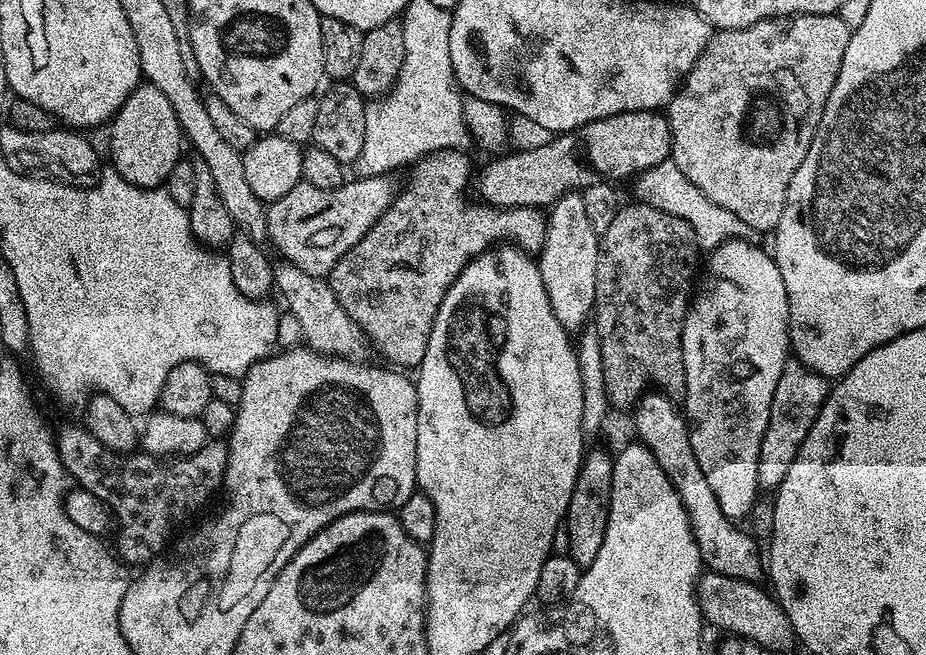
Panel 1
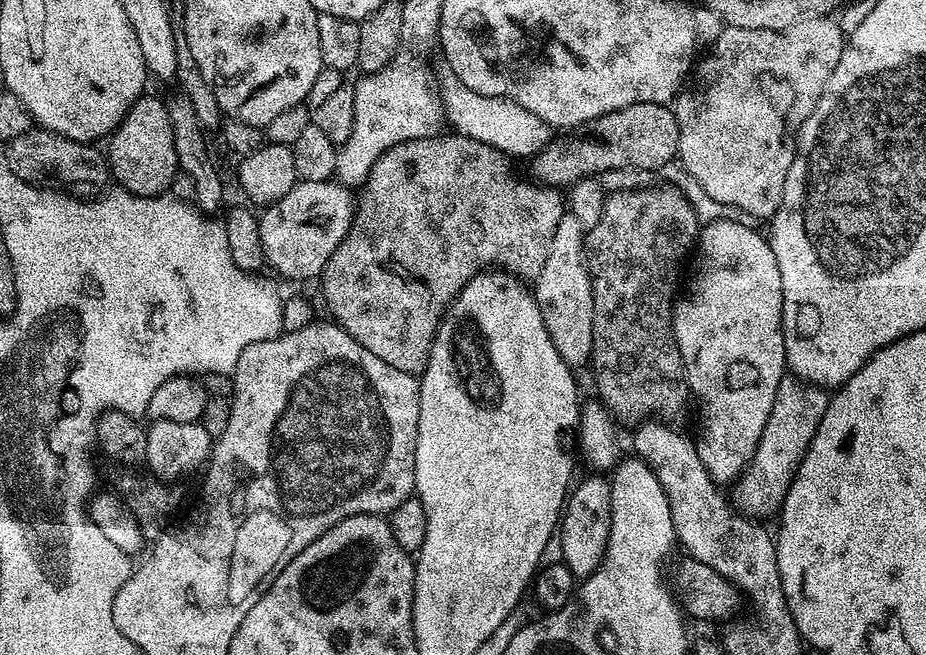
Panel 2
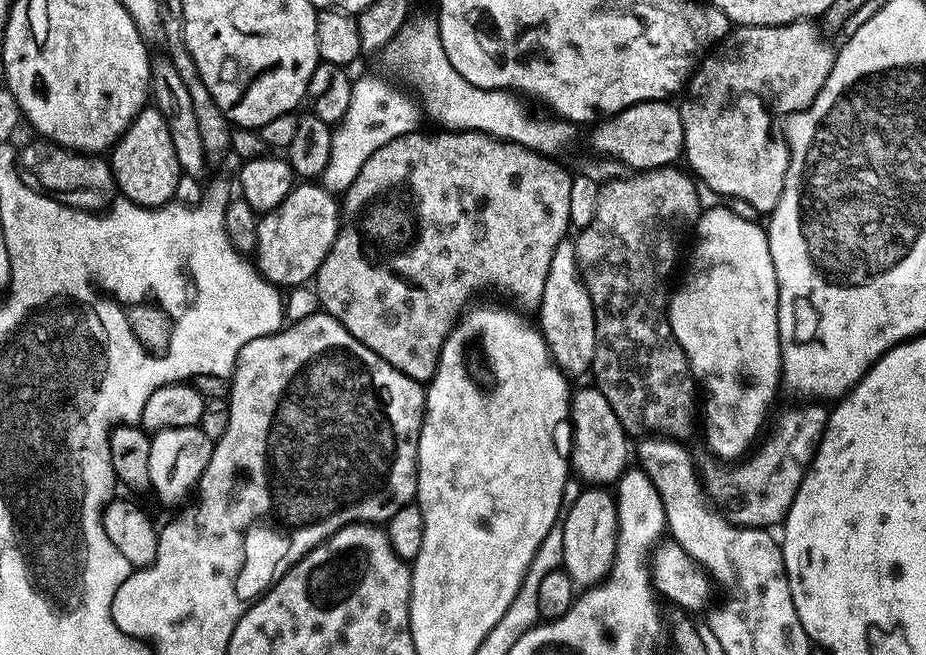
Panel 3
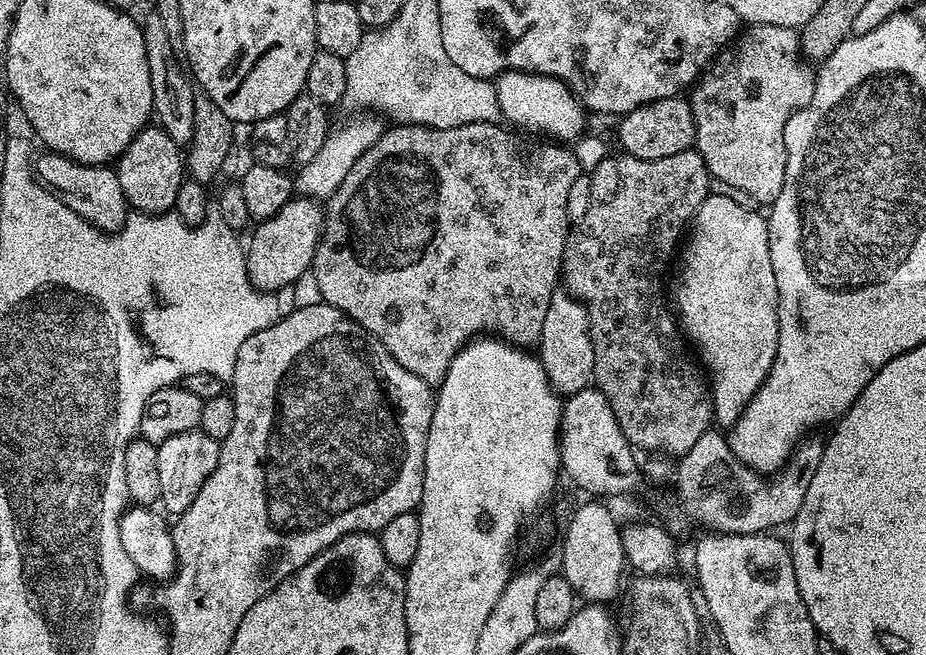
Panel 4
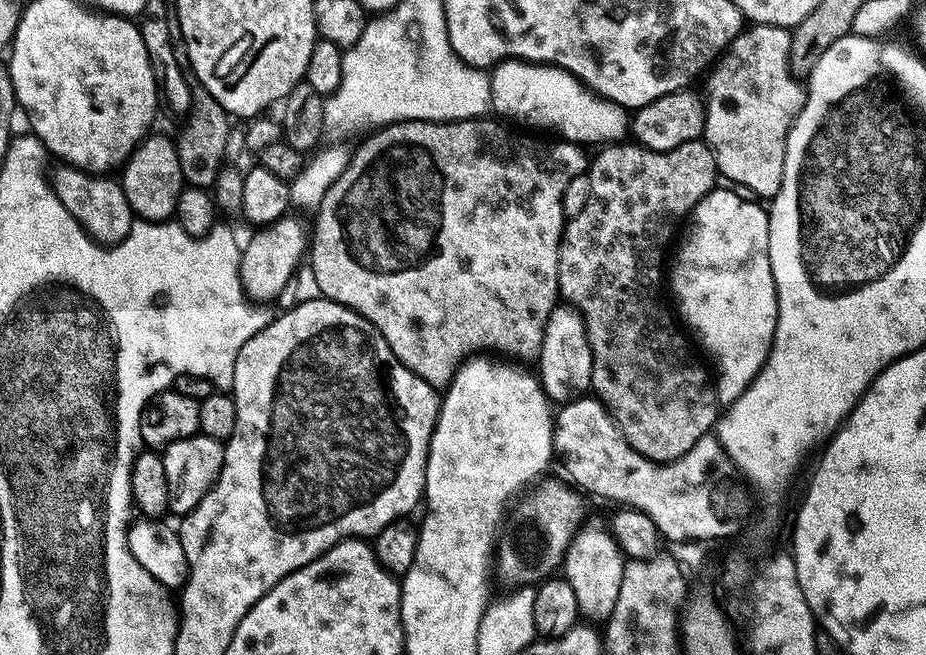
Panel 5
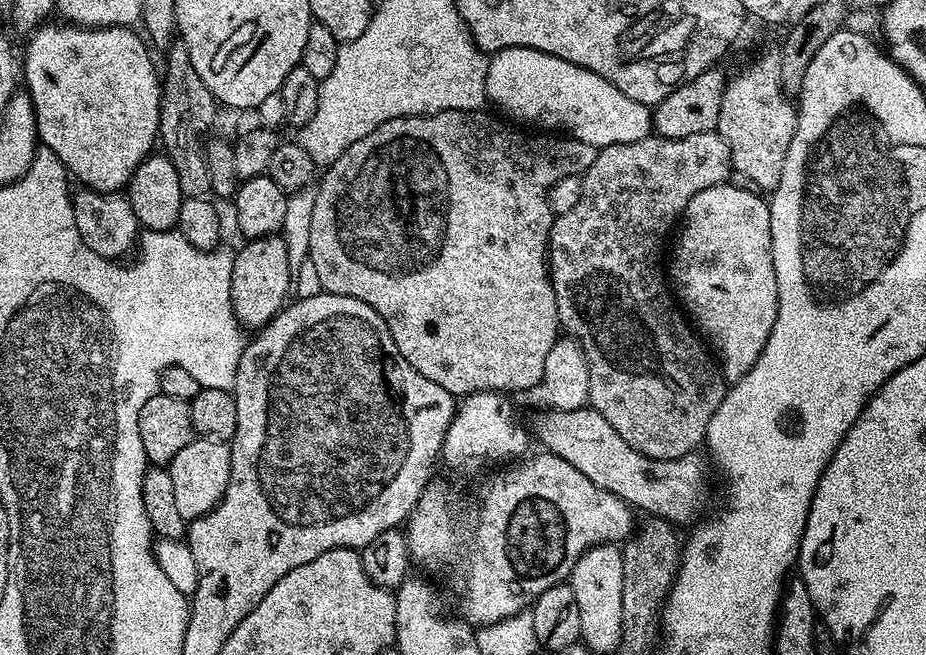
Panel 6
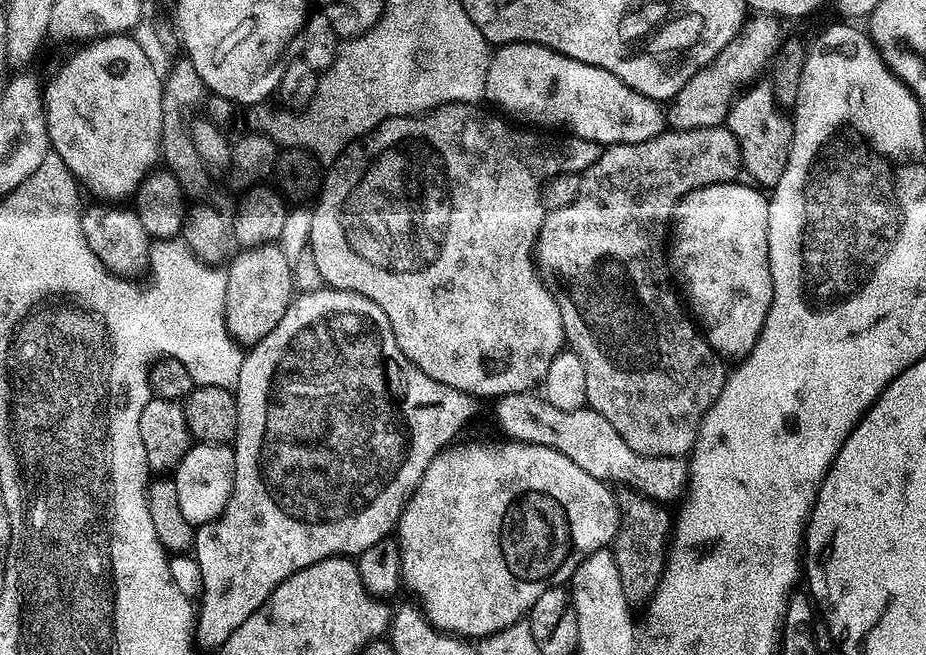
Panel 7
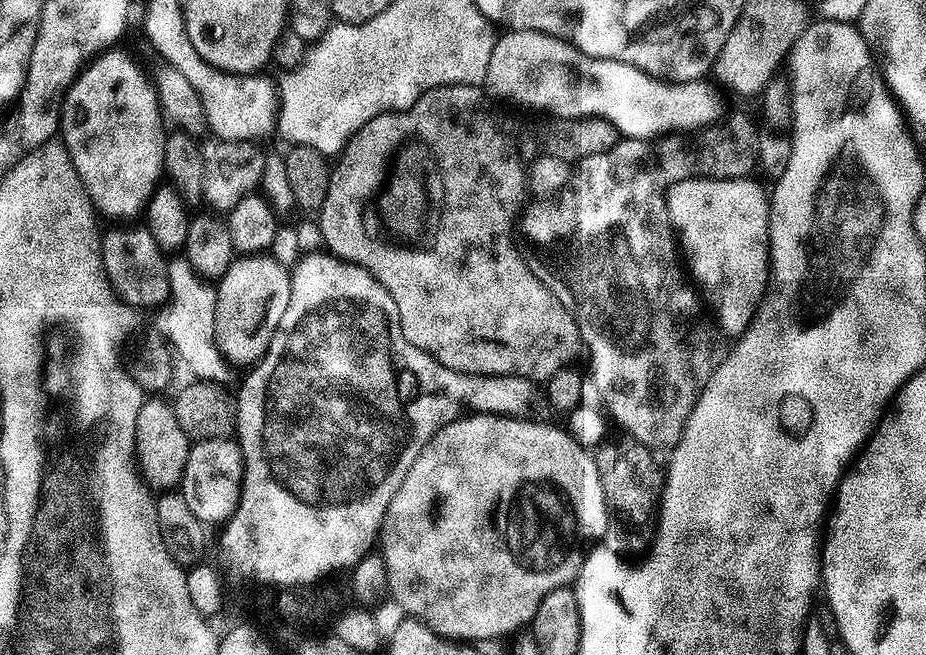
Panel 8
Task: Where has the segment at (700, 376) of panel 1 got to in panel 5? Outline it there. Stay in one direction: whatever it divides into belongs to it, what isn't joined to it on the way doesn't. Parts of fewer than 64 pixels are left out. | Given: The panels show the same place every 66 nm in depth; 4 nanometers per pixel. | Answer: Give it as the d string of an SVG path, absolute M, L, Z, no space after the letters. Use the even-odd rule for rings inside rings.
M713 188L692 207L687 221L688 233L676 252L676 261L670 264L672 292L676 295L679 319L700 335L705 350L716 359L714 383L716 398L720 402L737 400L759 374L772 349L778 318L778 298L768 249L768 212L760 209L755 199L728 188Z

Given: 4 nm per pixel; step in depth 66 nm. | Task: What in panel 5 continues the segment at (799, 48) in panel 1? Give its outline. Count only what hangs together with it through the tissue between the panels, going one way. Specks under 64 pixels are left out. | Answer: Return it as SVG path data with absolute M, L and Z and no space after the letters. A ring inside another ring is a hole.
M752 24L745 27L715 61L711 69L712 77L708 80L703 139L712 145L719 175L723 179L725 176L726 179L733 180L728 181L733 185L741 184L736 185L741 189L749 188L744 190L756 198L771 198L778 194L782 186L788 131L804 109L805 85L792 76L788 65L791 36L789 29L769 24Z

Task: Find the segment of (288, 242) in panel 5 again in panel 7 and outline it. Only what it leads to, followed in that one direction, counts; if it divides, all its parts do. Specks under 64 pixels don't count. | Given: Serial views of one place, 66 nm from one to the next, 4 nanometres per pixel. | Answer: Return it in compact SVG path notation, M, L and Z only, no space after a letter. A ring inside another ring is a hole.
M279 243L263 244L237 251L226 268L226 302L224 303L224 322L228 334L241 346L257 344L282 319L282 314L292 304L292 272L294 266L286 262Z

